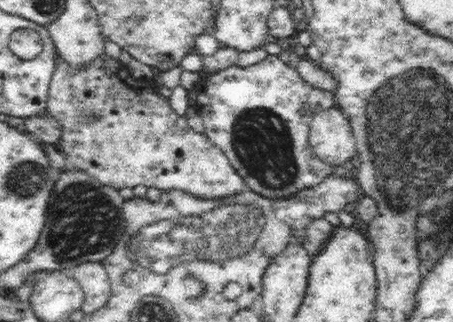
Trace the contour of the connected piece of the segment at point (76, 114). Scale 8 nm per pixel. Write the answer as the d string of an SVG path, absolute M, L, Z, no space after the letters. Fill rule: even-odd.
M56 51L55 68L47 97L47 112L54 115L59 122L61 135L56 146L64 152L74 170L82 171L101 184L117 190L143 185L159 190L184 190L203 199L229 197L247 186L225 153L214 146L206 136L190 129L185 117L172 110L169 98L160 93L142 93L152 83L152 79L136 79L138 87L130 87L132 83L134 76L120 60L110 57L105 51L79 68L68 63L68 60L64 60L61 53ZM178 135L182 137L182 141L172 141L172 137Z

